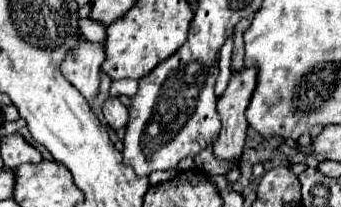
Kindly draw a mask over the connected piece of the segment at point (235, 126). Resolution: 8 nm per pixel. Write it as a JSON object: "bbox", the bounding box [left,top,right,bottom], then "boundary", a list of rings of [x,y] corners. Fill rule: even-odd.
{"bbox":[214,69,256,161],"boundary":[[[242,69],[230,77],[224,95],[218,99],[218,115],[222,119],[220,137],[214,143],[214,157],[224,161],[236,161],[244,149],[244,137],[248,129],[246,107],[256,87],[256,69]]]}

